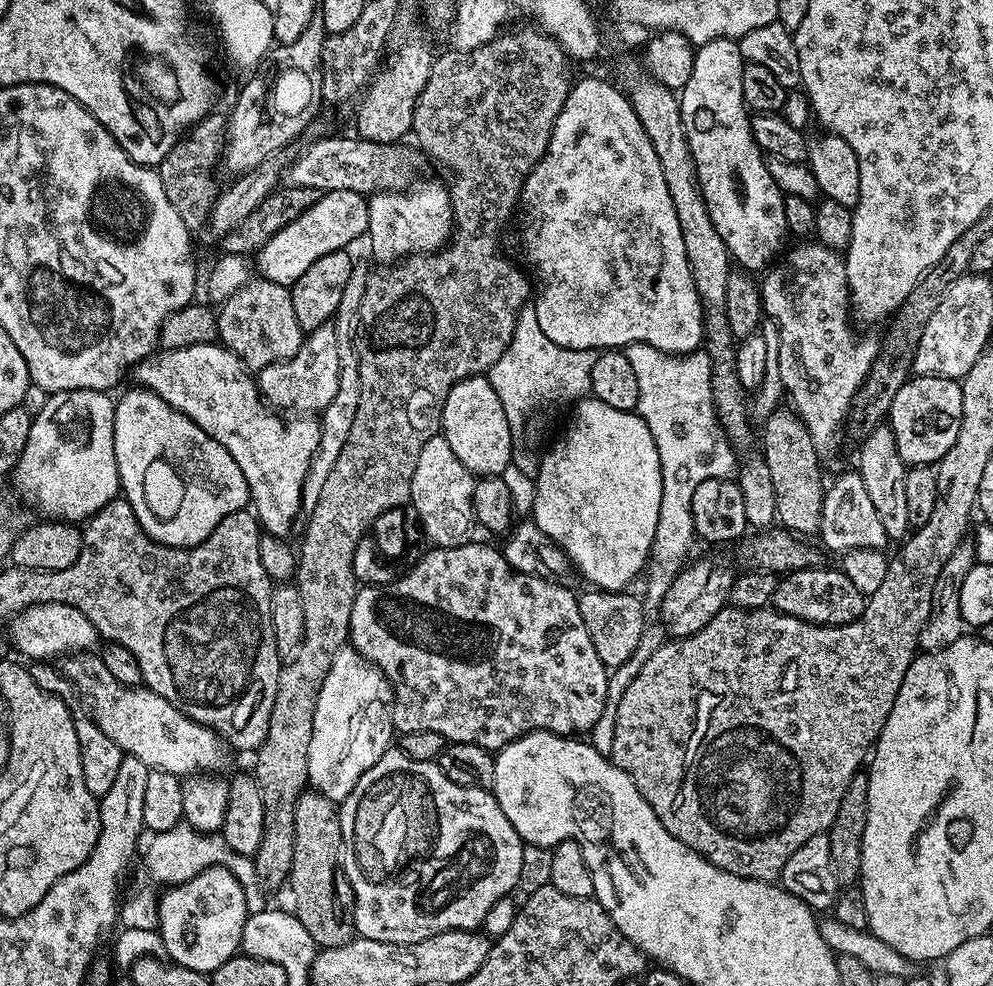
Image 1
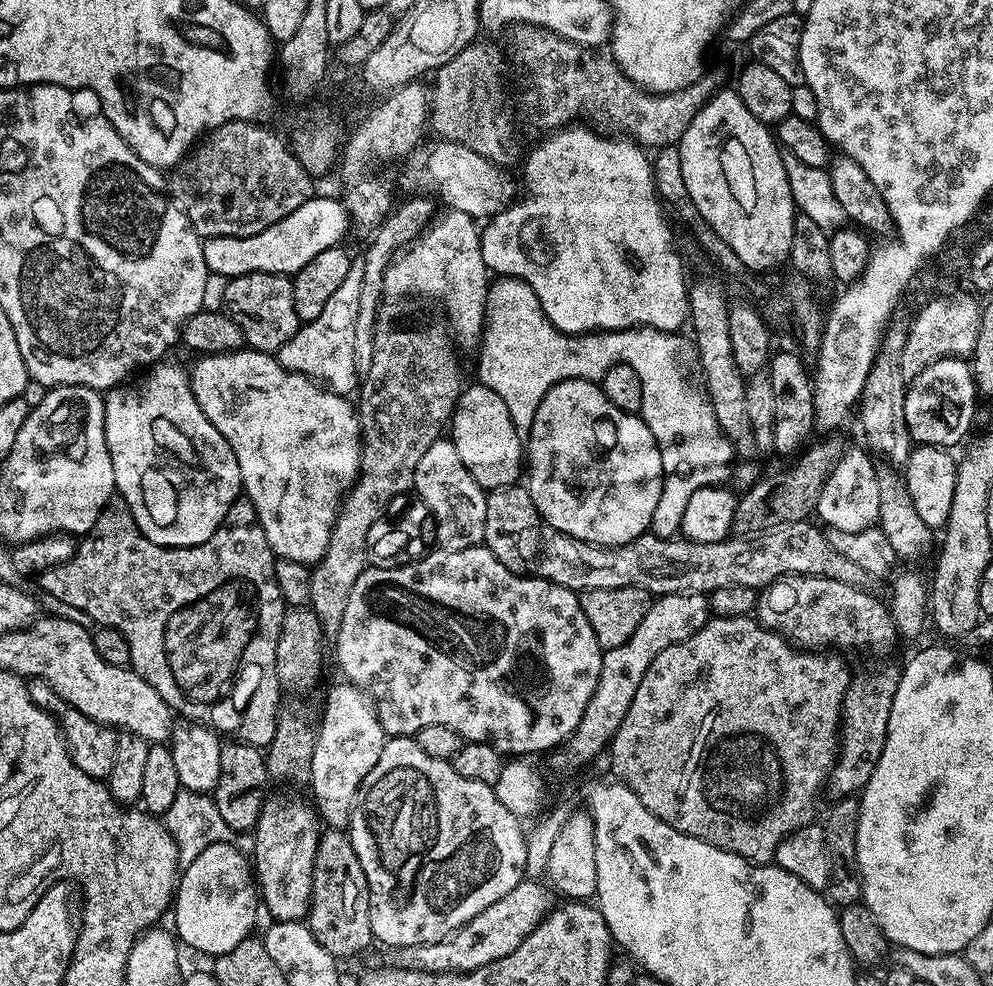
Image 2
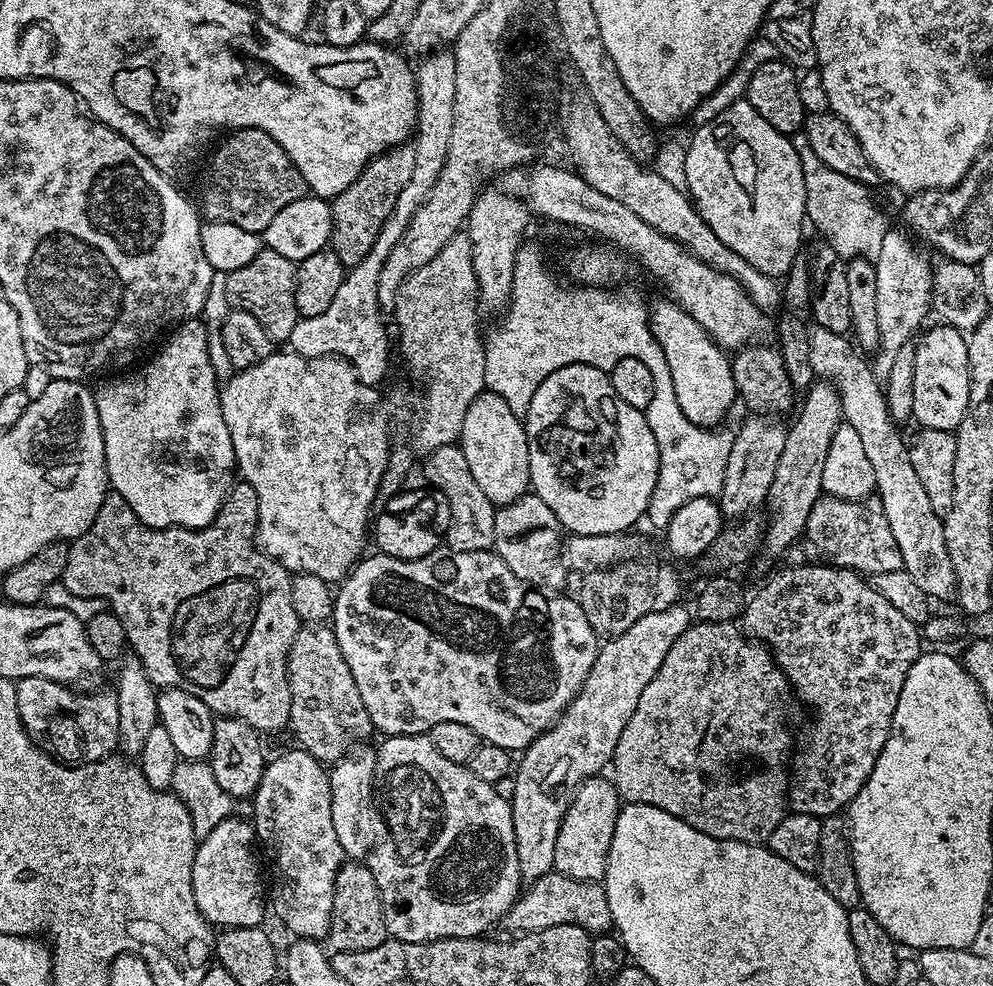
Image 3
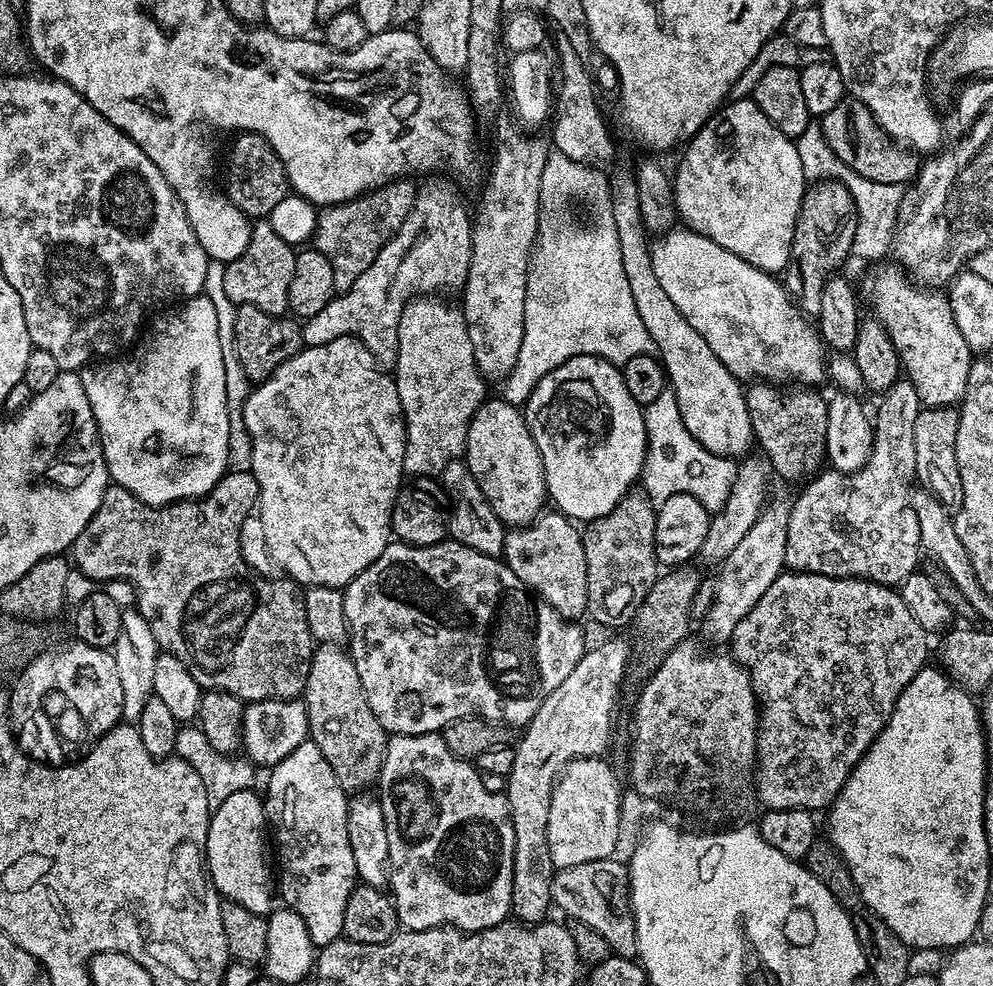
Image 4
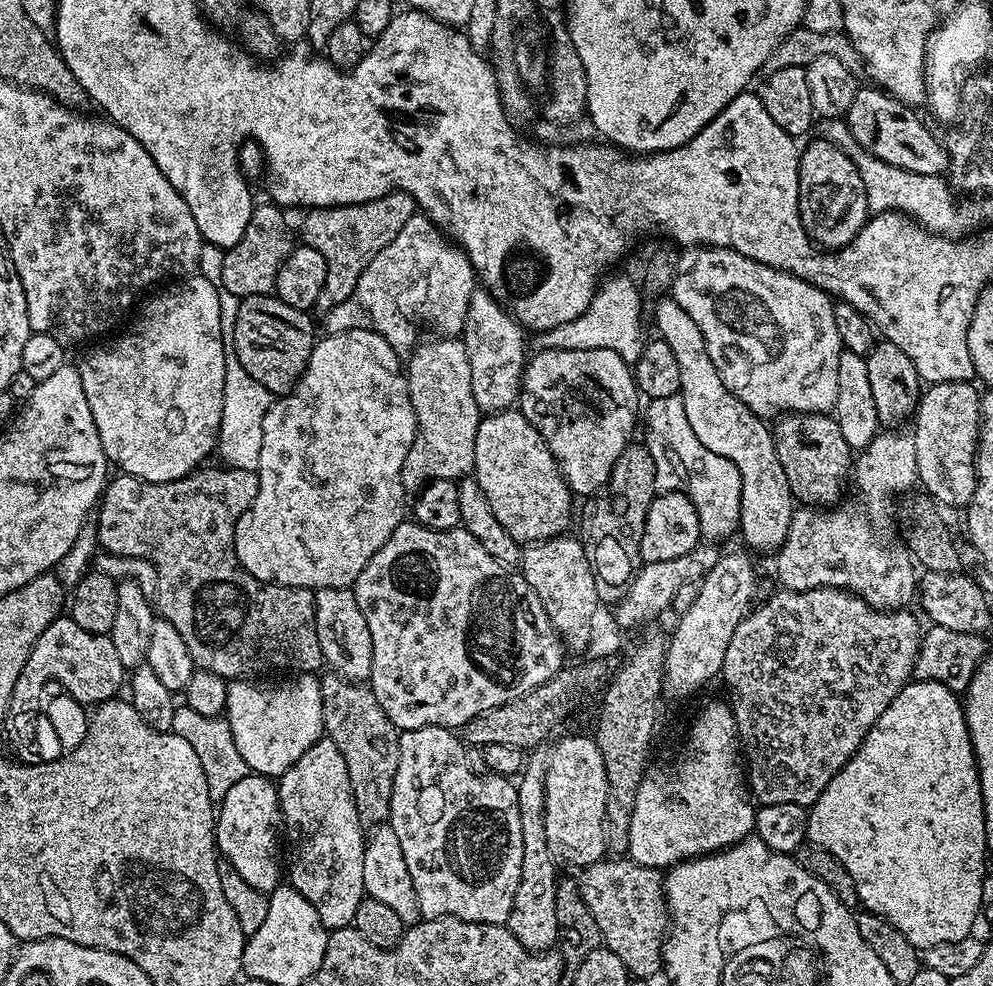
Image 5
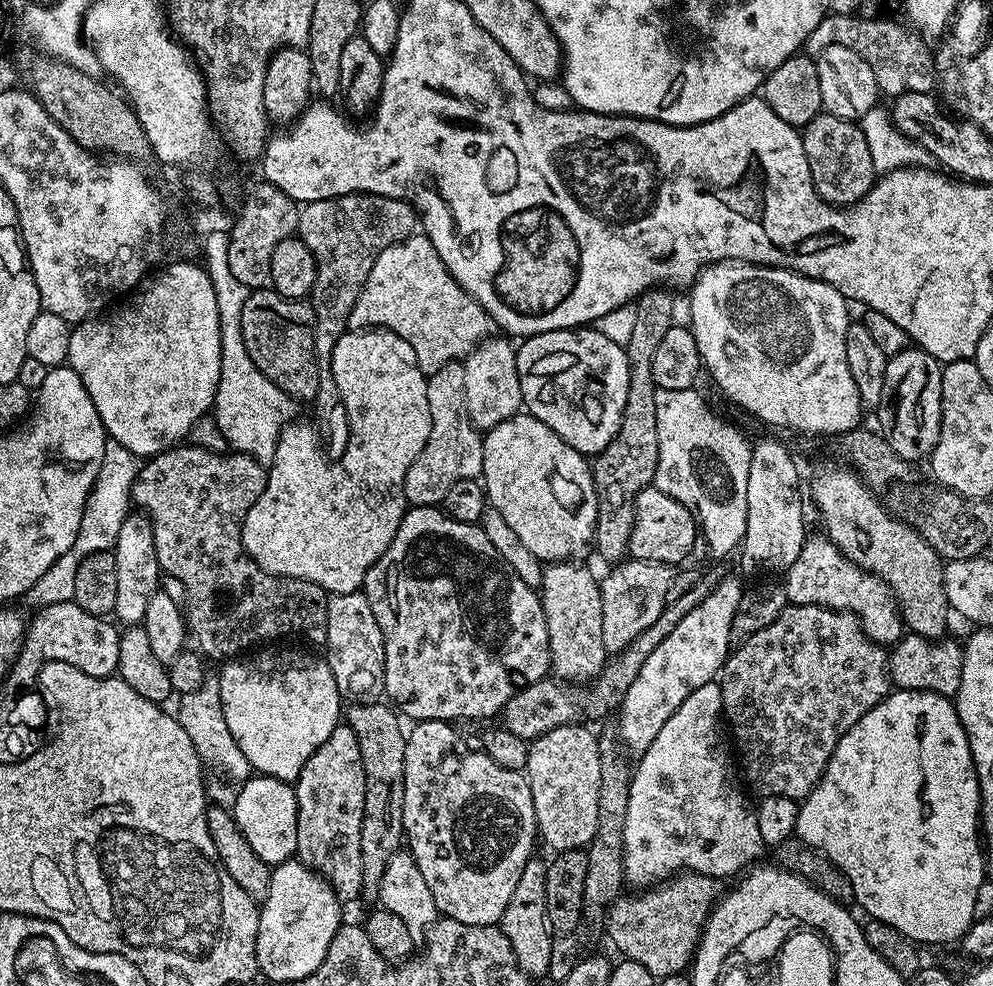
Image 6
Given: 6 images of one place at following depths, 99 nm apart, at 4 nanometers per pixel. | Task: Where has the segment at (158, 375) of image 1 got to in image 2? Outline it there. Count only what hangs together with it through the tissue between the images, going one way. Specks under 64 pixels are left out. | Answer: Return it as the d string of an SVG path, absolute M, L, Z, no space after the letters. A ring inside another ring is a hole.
M217 352L197 360L190 368L192 393L202 414L230 442L230 450L238 458L242 492L262 522L266 542L281 560L315 566L327 552L341 499L360 475L362 441L357 405L308 376L286 370L267 352Z

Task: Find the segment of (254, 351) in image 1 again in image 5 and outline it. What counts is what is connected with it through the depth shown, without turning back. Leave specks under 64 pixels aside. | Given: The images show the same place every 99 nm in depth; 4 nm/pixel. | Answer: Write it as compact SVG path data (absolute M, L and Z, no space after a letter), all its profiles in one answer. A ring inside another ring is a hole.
M275 202L260 204L247 213L242 230L242 238L233 248L227 249L222 262L222 282L219 287L230 290L238 297L266 296L275 289L278 270L282 262L292 253L294 239L292 228L288 225L285 209Z

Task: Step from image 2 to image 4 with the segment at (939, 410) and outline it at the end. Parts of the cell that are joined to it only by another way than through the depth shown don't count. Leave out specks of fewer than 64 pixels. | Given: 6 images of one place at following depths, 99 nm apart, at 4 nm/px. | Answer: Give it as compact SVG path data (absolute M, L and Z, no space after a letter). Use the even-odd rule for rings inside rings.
M892 262L887 264L883 265L884 272L873 274L868 288L871 315L887 330L900 356L903 375L918 390L921 405L943 409L959 405L966 394L974 354L966 346L958 322L954 322L947 295L940 290L914 286L904 268Z

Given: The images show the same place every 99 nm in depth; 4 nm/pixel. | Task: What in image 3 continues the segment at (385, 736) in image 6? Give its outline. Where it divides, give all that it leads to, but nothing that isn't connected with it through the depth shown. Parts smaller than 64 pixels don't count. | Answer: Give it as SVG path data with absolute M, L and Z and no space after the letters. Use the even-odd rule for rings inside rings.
M305 623L294 638L294 646L290 646L288 655L288 681L290 682L290 732L296 735L295 743L308 752L315 760L325 766L331 766L353 748L357 747L374 729L366 714L366 706L362 706L362 694L358 694L358 685L354 682L354 674L350 674L350 666L346 666L346 658L342 658L342 650L338 650L338 638L327 623Z

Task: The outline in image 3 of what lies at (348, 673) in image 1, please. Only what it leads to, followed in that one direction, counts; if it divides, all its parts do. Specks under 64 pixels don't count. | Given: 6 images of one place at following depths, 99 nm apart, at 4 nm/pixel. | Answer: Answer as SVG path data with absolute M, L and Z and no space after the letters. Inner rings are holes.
M357 746L348 755L331 765L328 773L330 784L330 818L334 818L334 834L338 834L338 846L342 846L345 857L360 862L371 853L385 835L384 817L381 816L374 799L376 779L376 748Z

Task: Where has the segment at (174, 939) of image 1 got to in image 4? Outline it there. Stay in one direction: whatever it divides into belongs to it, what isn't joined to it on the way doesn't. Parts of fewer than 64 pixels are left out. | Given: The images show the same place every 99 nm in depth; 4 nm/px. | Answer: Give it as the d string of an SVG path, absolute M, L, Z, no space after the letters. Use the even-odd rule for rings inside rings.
M252 788L236 794L211 809L204 863L212 887L224 900L238 902L254 914L267 917L273 911L274 868L268 865L270 856L270 829L264 801L259 791Z

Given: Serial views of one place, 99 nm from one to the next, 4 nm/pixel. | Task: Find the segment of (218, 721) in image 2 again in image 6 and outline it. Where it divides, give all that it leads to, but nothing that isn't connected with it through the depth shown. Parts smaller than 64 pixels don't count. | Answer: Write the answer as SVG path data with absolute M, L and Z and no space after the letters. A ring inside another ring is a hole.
M188 443L151 457L136 475L130 500L152 523L154 550L158 554L161 573L174 575L185 587L182 611L191 639L196 639L195 647L209 661L227 662L260 646L255 644L263 640L280 640L283 636L305 636L310 643L324 646L329 593L309 580L268 575L244 550L242 526L250 506L254 506L268 481L265 465L244 452L211 452L208 448Z

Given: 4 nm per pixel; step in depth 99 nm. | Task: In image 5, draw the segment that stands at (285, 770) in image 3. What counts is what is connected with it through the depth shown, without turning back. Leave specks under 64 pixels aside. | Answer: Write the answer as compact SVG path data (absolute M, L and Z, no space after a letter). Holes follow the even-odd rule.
M327 738L317 740L314 746L310 746L310 750L306 750L306 754L302 754L302 758L298 758L298 762L294 762L294 766L290 766L290 770L286 770L284 775L279 777L278 787L280 789L280 814L283 827L286 829L287 883L294 890L298 890L298 894L302 894L302 898L306 898L306 902L310 902L310 906L314 906L314 910L318 910L318 918L324 928L329 930L347 928L355 921L358 906L366 899L364 879L362 878L362 858L364 857L366 832L360 823L358 810L354 806L354 794L350 788L350 774L346 774L346 758L342 758L342 750L338 750L338 746L334 746L332 740Z

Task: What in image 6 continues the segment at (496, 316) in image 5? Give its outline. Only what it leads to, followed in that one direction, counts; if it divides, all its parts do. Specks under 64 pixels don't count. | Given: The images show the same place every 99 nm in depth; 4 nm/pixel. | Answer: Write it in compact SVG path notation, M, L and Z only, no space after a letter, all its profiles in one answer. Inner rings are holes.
M501 337L484 340L463 361L465 375L463 390L466 394L467 413L470 414L472 424L482 432L498 426L501 422L508 421L523 407L515 347L507 337Z

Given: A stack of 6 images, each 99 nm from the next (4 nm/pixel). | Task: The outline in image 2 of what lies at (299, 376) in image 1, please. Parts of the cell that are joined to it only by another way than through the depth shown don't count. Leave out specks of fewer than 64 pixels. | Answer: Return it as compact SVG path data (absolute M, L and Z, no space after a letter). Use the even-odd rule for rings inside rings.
M354 262L350 274L346 274L342 286L334 290L330 302L318 318L301 323L300 329L274 353L276 361L286 370L308 376L337 392L340 396L355 393L358 388L358 373L355 366L355 322L359 316L359 295L362 294L363 263Z

